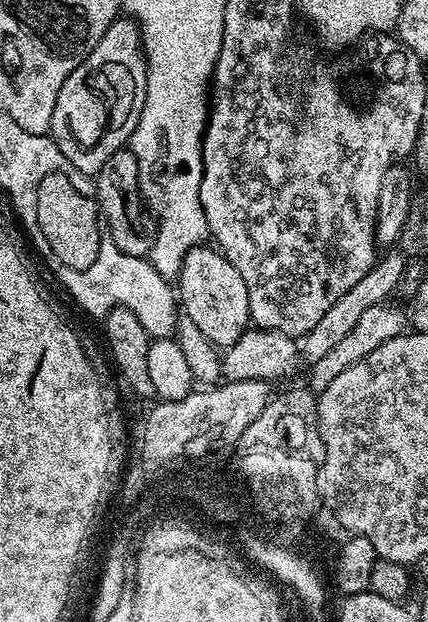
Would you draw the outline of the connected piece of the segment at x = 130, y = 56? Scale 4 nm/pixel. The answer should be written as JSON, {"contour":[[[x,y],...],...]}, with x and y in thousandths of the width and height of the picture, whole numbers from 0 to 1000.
{"contour":[[[278,26],[252,51],[234,58],[234,71],[150,129],[150,141],[131,154],[131,174],[121,174],[114,217],[180,273],[227,281],[243,257],[301,230],[327,193],[339,153],[341,90],[332,84],[332,55],[311,29]]]}

